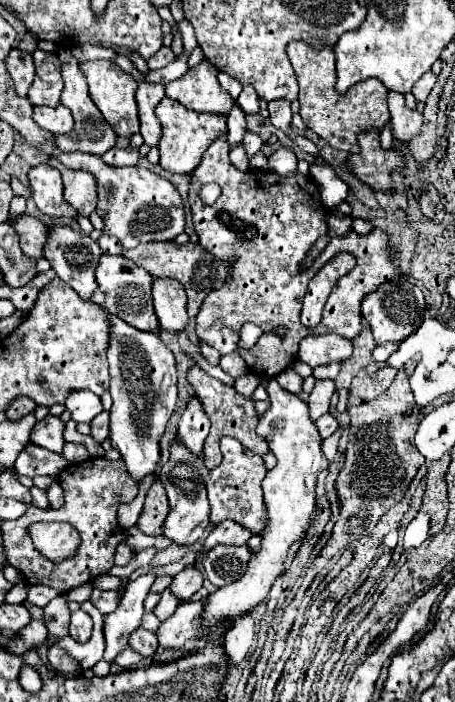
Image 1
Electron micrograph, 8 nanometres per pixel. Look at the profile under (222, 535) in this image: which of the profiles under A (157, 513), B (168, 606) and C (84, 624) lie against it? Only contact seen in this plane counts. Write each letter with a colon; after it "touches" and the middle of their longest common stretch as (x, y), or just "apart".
A: apart
B: apart
C: apart

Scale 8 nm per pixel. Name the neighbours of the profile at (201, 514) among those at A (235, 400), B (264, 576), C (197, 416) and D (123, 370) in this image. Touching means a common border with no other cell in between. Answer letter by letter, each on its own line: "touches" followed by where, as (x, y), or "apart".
A: touches (204, 463)
B: apart
C: touches (187, 446)
D: touches (159, 466)

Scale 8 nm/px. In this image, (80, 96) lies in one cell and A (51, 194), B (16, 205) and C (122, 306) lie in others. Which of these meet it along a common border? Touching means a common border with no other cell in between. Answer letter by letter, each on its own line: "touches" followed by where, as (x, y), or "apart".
A: apart
B: apart
C: apart

